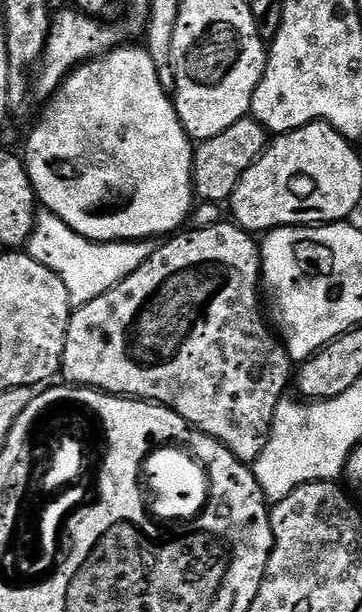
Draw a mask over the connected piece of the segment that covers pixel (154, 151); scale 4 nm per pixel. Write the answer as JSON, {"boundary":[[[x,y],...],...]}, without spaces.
{"boundary":[[[125,45],[109,51],[107,55],[101,55],[98,59],[89,59],[80,64],[57,89],[55,96],[47,100],[48,108],[40,119],[40,124],[32,131],[28,139],[28,155],[26,154],[26,166],[28,176],[32,182],[32,188],[36,190],[37,200],[47,210],[52,211],[74,233],[91,239],[94,243],[119,243],[121,241],[152,241],[155,235],[168,237],[179,232],[189,222],[194,210],[194,192],[192,190],[192,156],[194,154],[193,140],[188,138],[186,129],[176,112],[176,104],[173,96],[162,87],[158,81],[158,69],[150,57],[150,53],[143,46],[132,47]]]}

